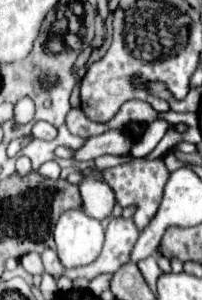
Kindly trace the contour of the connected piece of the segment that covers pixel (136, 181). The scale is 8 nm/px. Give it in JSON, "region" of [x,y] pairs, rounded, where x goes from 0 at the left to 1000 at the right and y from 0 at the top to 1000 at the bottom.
{"region":[[[653,530],[624,550],[584,550],[584,557],[545,557],[525,570],[505,570],[505,590],[535,603],[535,617],[554,623],[554,637],[574,643],[574,663],[604,690],[663,690],[663,750],[683,757],[683,770],[713,770],[733,757],[733,743],[752,737],[752,723],[772,717],[792,670],[802,670],[802,637],[812,637],[812,610],[842,590],[842,570],[822,563],[802,530]]]}

